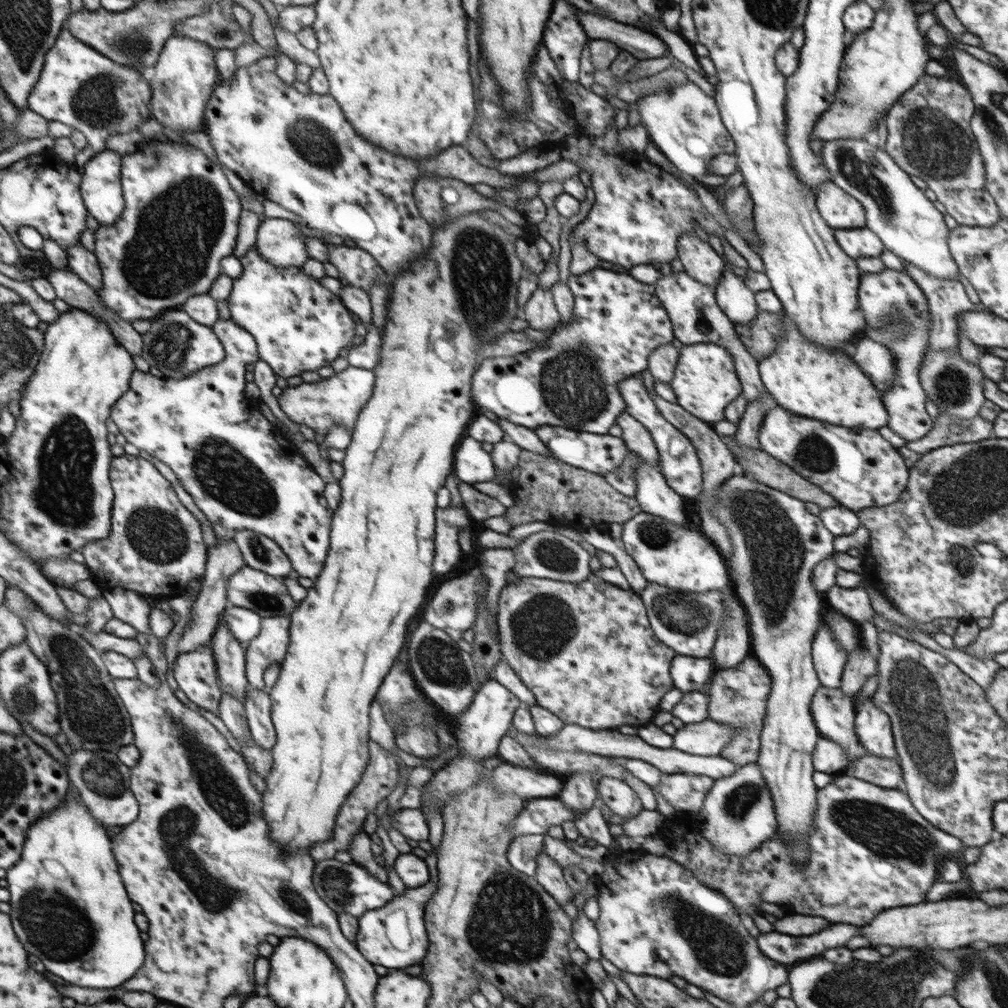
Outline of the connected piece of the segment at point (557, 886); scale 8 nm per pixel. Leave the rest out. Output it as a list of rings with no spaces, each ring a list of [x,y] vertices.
[[[539,852],[537,861],[538,868],[534,877],[544,890],[562,907],[570,900],[574,900],[573,890],[566,882],[563,868],[545,852]]]

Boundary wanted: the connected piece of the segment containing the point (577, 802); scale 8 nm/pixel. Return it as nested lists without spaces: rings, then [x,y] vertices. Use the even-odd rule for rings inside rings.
[[[590,772],[570,773],[556,798],[569,810],[589,810],[599,803],[595,785]]]

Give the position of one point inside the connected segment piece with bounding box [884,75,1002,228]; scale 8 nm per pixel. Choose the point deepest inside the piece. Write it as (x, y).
(929, 135)

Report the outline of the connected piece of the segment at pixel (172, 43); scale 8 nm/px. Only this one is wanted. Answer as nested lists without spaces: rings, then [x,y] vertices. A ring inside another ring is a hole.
[[[184,35],[172,36],[165,42],[154,68],[154,78],[149,83],[153,93],[149,108],[164,128],[170,128],[174,133],[203,131],[206,105],[213,88],[220,81],[215,62],[216,51]]]

